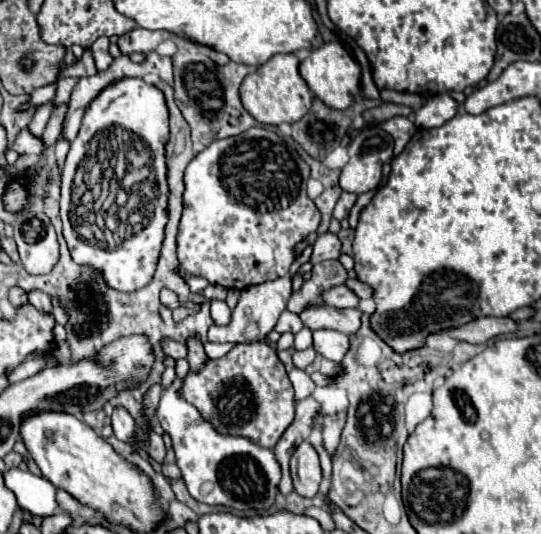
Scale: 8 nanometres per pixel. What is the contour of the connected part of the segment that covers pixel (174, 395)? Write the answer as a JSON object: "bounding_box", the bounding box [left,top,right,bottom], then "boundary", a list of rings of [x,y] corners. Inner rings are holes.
{"bounding_box":[156,359,282,511],"boundary":[[[178,359],[176,379],[170,387],[162,391],[156,419],[160,421],[162,429],[172,437],[176,463],[182,471],[182,479],[186,481],[190,495],[206,505],[222,505],[236,511],[268,511],[276,503],[276,495],[280,493],[278,485],[282,479],[282,471],[276,455],[248,437],[218,433],[210,421],[202,419],[196,407],[190,405],[180,391],[188,371],[188,361]]]}

